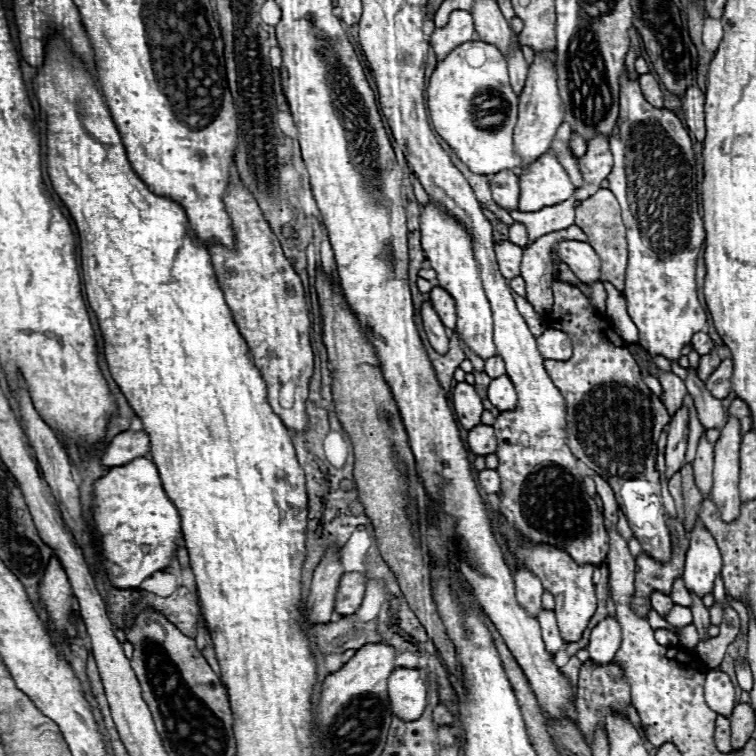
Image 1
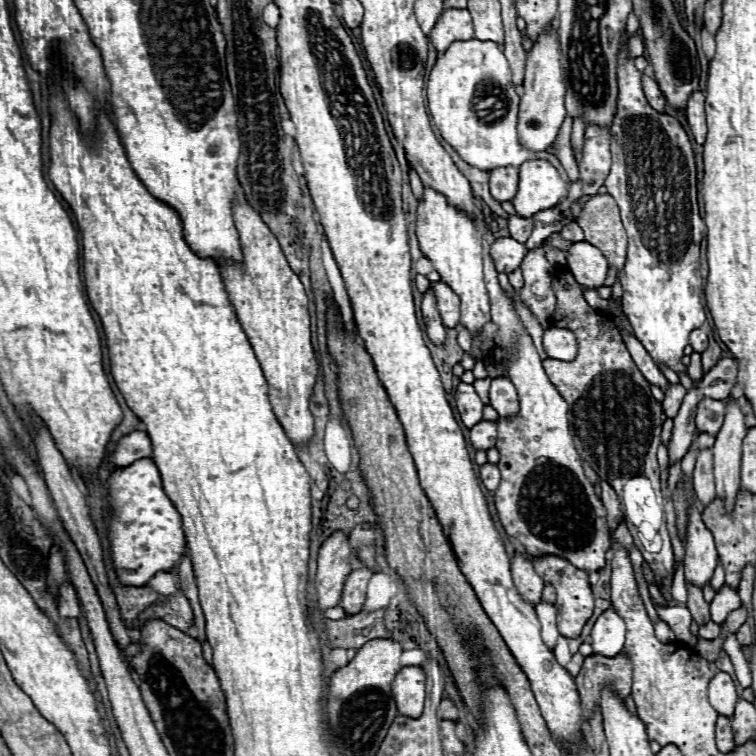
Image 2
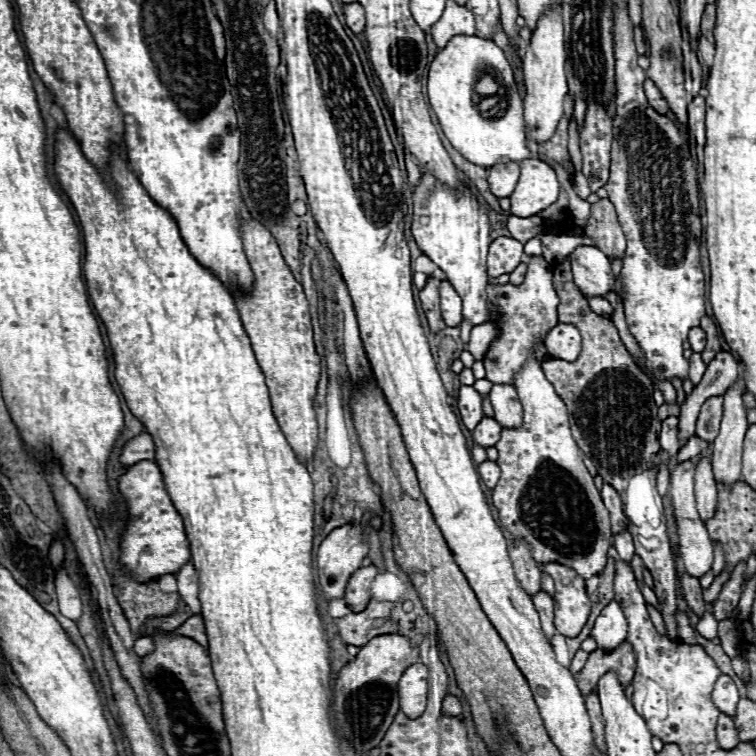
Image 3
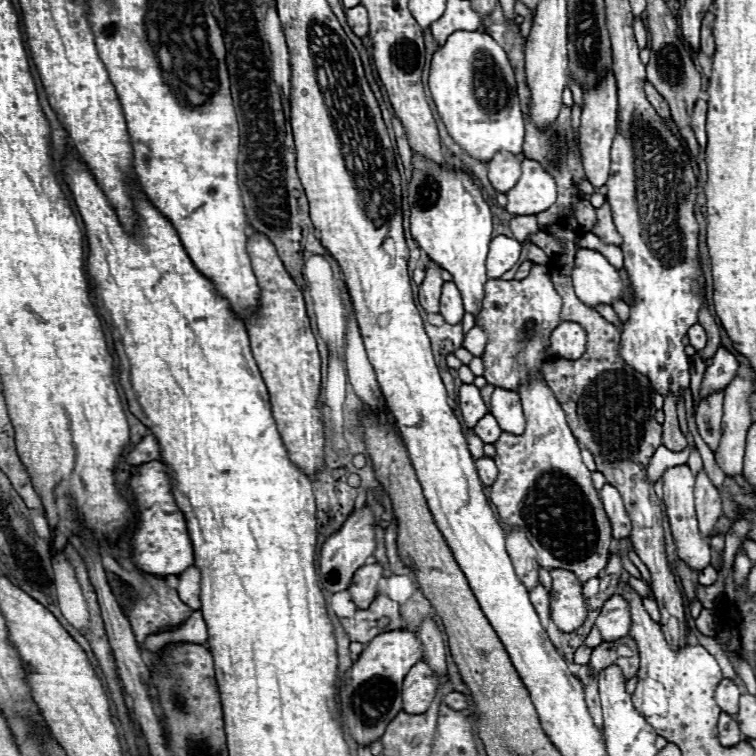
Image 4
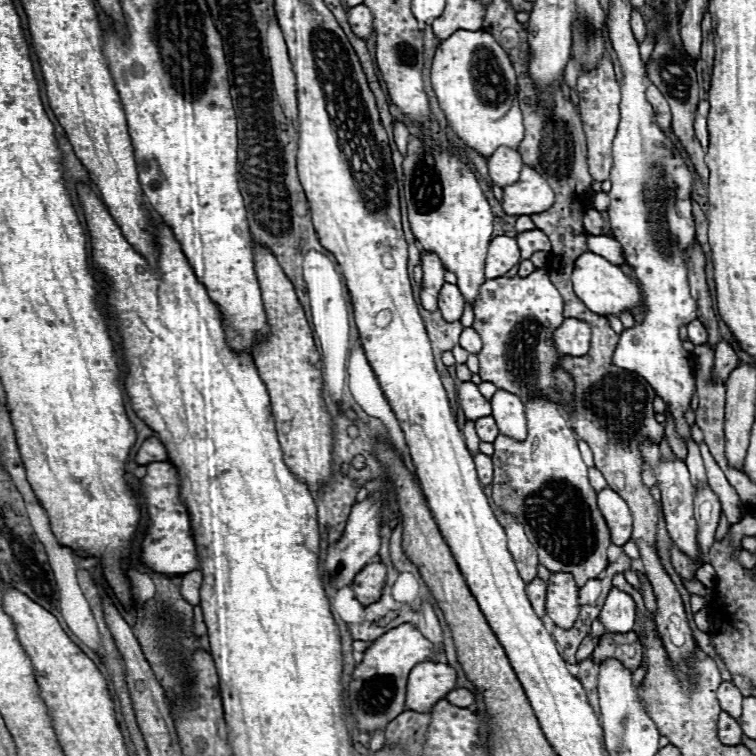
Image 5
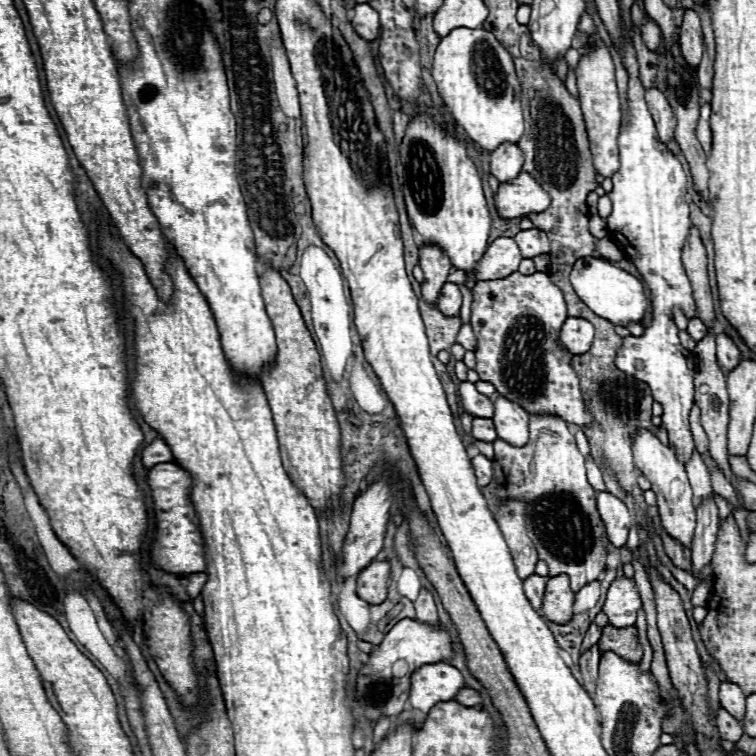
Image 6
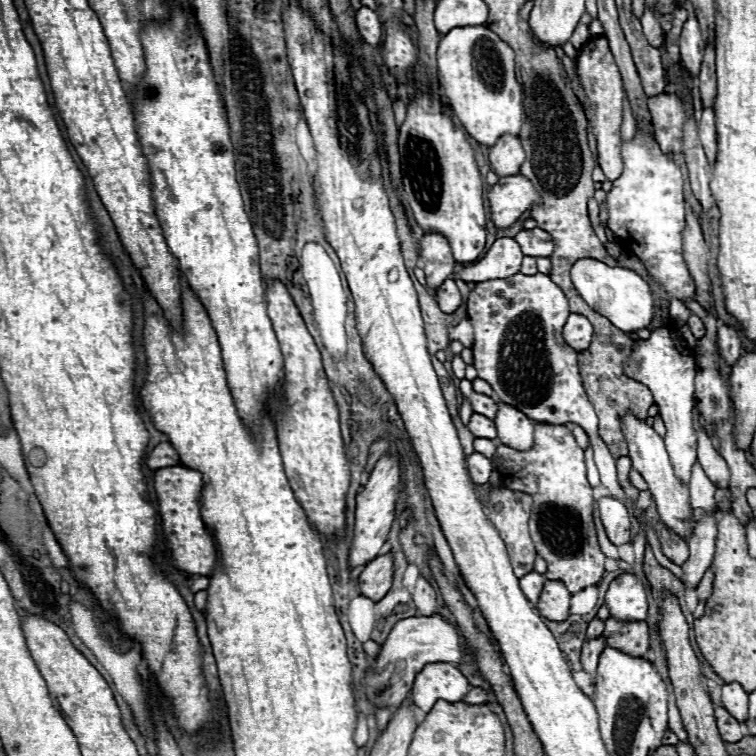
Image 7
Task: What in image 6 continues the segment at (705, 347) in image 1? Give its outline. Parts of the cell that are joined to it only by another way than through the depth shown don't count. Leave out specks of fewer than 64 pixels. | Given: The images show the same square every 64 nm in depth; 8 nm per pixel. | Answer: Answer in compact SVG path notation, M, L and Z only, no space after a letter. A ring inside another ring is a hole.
M690 318L690 322L688 322L688 334L690 334L696 342L702 340L702 338L706 336L706 332L708 332L708 328L702 324L700 318Z

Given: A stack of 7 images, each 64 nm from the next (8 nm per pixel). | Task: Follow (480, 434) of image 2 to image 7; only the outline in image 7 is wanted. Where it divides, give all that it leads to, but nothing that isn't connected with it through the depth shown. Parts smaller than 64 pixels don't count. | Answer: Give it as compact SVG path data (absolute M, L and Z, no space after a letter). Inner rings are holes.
M472 414L470 418L470 424L468 424L470 432L476 436L476 438L496 438L496 426L490 418L486 416L478 416L478 414Z

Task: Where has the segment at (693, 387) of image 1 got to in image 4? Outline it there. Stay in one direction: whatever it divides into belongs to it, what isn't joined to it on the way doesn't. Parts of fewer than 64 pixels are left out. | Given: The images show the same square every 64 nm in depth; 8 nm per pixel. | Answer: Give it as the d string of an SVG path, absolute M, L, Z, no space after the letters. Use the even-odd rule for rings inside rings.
M724 391L714 392L714 398L704 398L696 410L696 428L704 442L716 450L720 444L720 422L723 416Z

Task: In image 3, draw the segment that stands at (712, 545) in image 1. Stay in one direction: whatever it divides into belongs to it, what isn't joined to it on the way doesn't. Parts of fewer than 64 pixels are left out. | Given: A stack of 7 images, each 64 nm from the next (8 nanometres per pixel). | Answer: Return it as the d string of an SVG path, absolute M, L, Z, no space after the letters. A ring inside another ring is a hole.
M692 460L678 464L678 468L670 476L670 488L668 488L668 498L672 500L674 514L676 514L676 524L678 524L678 536L680 536L680 554L686 566L686 572L694 578L702 578L706 572L712 568L714 560L714 546L712 540L704 528L704 522L700 520L696 512L696 502L694 502L694 465Z

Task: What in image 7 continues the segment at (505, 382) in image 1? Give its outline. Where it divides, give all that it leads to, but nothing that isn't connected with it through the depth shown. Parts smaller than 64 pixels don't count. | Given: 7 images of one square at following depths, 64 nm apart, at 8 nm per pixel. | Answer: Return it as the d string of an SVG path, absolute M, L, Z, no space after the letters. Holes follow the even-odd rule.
M498 402L498 416L494 418L498 440L514 450L528 450L534 444L534 422L518 408Z

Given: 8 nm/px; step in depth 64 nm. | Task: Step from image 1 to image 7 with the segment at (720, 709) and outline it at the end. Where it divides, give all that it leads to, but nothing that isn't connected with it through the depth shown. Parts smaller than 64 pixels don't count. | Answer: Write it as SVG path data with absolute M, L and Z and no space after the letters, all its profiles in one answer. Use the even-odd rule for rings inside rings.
M724 684L722 686L722 706L738 720L744 722L748 716L748 694L740 684Z

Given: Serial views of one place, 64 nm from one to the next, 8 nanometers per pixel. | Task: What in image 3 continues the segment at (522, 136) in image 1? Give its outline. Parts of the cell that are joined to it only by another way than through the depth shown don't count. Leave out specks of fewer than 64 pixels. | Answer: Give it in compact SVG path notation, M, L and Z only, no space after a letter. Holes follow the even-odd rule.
M554 4L548 14L544 14L538 22L538 28L532 32L532 40L522 58L524 70L524 132L536 144L544 144L554 136L554 128L558 128L558 120L564 114L564 96L568 94L566 72L564 72L564 30L562 30L562 14L560 4Z

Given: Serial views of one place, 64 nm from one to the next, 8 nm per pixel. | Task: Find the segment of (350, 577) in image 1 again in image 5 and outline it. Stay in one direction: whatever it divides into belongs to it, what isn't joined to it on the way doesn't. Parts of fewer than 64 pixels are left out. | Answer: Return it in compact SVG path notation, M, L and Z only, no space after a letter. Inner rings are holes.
M366 564L354 578L352 588L356 594L356 600L364 606L376 602L382 596L384 588L384 578L386 578L386 566L384 564Z

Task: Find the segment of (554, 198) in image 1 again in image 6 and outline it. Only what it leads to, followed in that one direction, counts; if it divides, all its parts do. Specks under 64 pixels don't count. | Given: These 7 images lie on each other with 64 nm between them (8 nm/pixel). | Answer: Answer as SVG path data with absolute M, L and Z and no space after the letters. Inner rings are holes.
M522 172L510 182L502 182L494 200L502 218L544 212L550 206L550 194L528 172Z

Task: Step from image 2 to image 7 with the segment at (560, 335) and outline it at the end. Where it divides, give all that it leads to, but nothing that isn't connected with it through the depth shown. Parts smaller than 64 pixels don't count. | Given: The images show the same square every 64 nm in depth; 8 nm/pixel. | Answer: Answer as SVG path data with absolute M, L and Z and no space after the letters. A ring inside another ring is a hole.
M570 314L562 336L564 336L564 340L566 340L566 344L570 348L574 348L576 352L582 352L582 350L586 350L590 346L592 324L580 314Z

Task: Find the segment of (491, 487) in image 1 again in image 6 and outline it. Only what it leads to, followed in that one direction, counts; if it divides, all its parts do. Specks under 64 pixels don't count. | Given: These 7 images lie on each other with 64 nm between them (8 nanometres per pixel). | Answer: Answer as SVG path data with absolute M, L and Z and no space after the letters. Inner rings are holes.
M478 454L472 458L472 466L476 470L476 478L480 486L488 486L492 480L492 460L488 460L486 456Z

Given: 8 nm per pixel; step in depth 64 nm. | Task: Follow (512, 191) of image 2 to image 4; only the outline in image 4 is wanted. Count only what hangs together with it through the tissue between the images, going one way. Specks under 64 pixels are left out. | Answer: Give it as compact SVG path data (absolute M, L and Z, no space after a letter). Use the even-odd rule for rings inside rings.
M500 152L494 156L494 160L488 164L488 178L496 192L506 194L510 188L516 186L520 178L520 162L522 158L510 152Z

